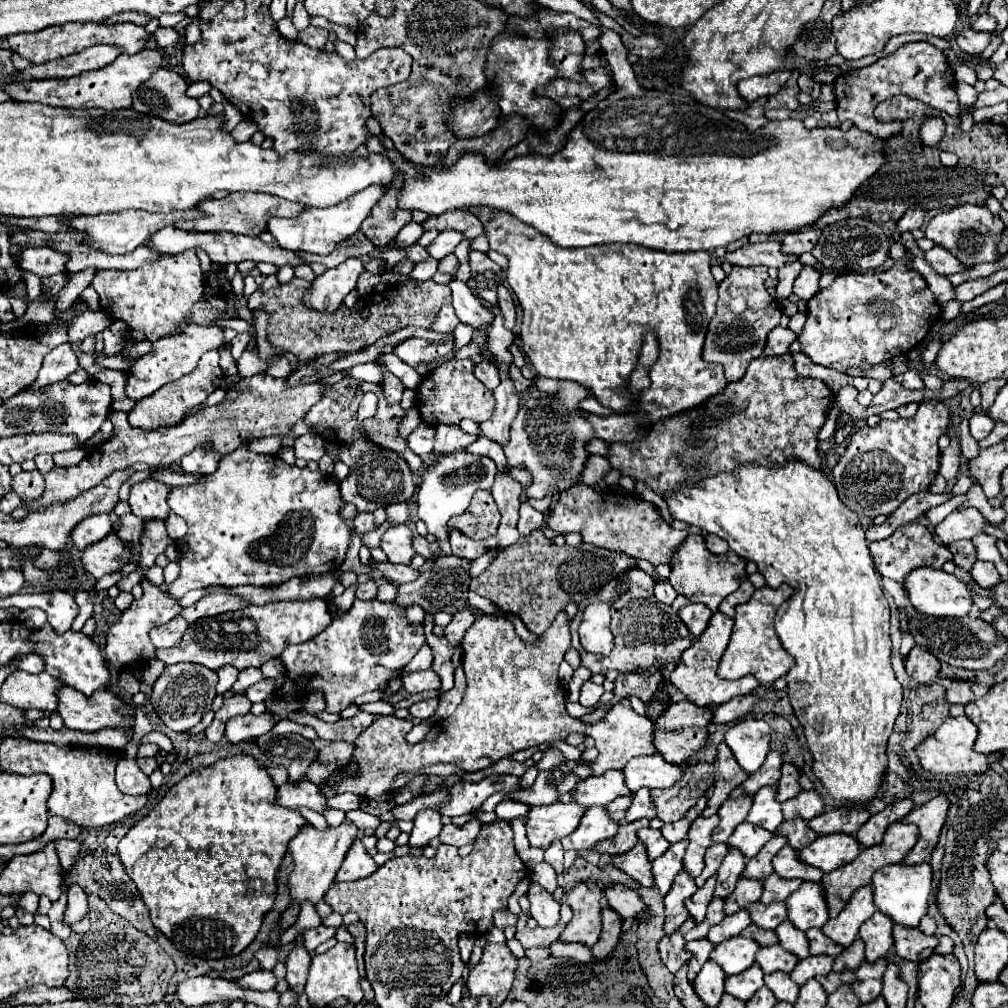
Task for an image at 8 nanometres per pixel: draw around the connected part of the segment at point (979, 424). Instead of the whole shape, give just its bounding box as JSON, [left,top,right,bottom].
[970,414,994,440]

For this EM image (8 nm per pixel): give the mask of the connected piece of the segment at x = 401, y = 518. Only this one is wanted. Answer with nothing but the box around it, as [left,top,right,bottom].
[386,502,408,526]

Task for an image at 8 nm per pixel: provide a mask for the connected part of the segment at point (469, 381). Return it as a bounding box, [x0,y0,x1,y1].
[416,360,494,424]

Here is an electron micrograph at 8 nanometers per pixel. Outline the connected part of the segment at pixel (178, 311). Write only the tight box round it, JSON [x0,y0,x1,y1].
[92,250,204,340]

